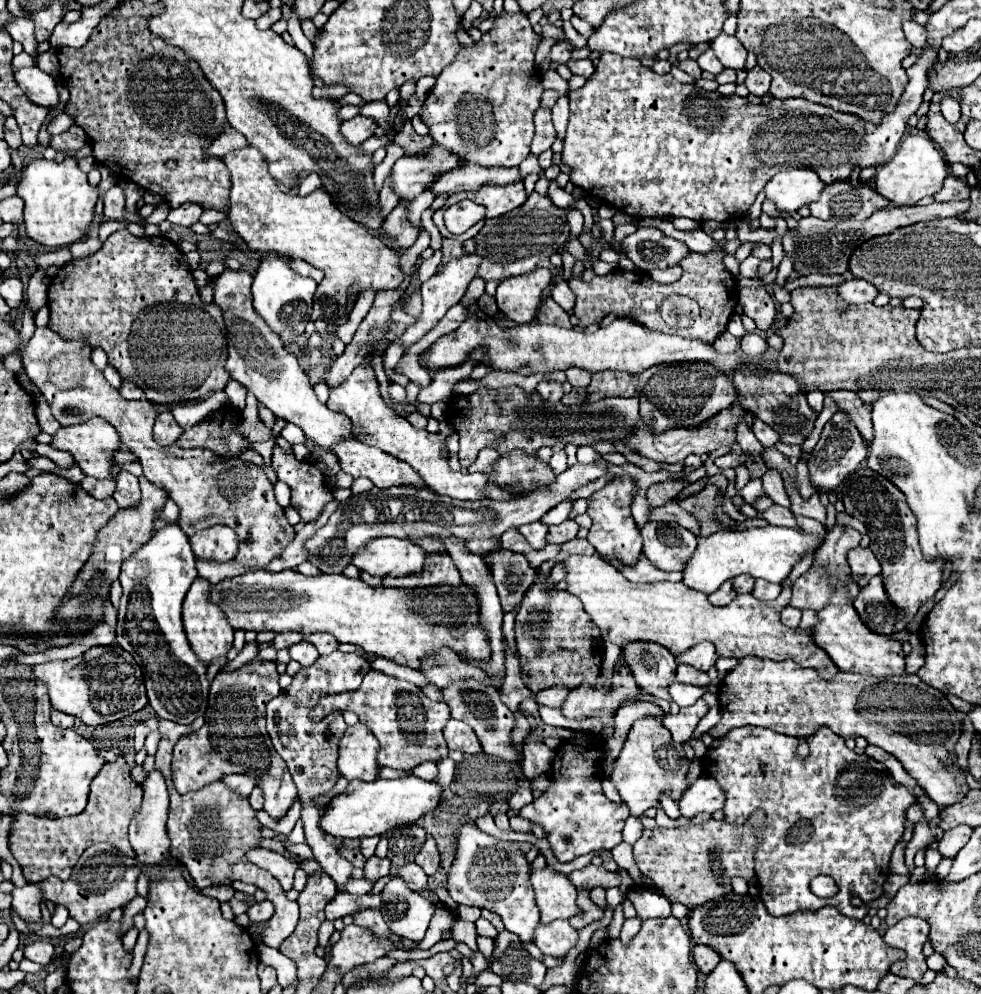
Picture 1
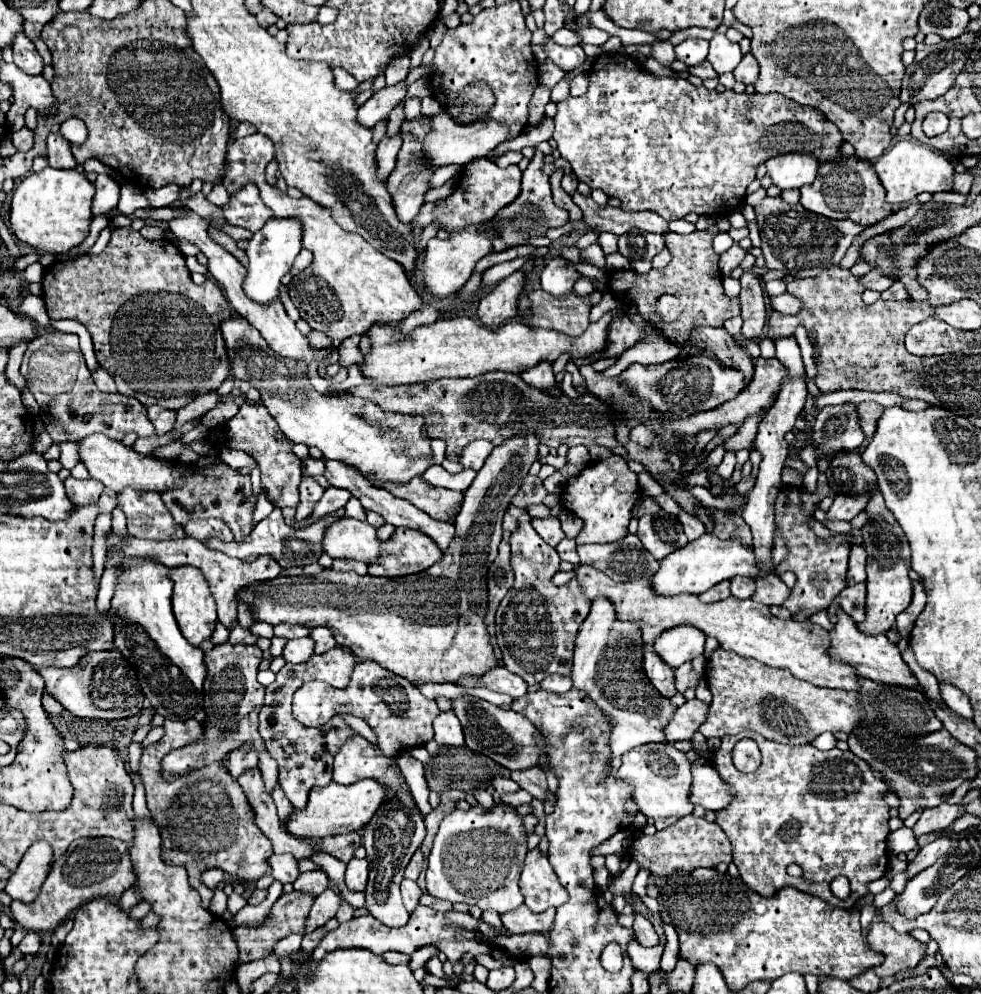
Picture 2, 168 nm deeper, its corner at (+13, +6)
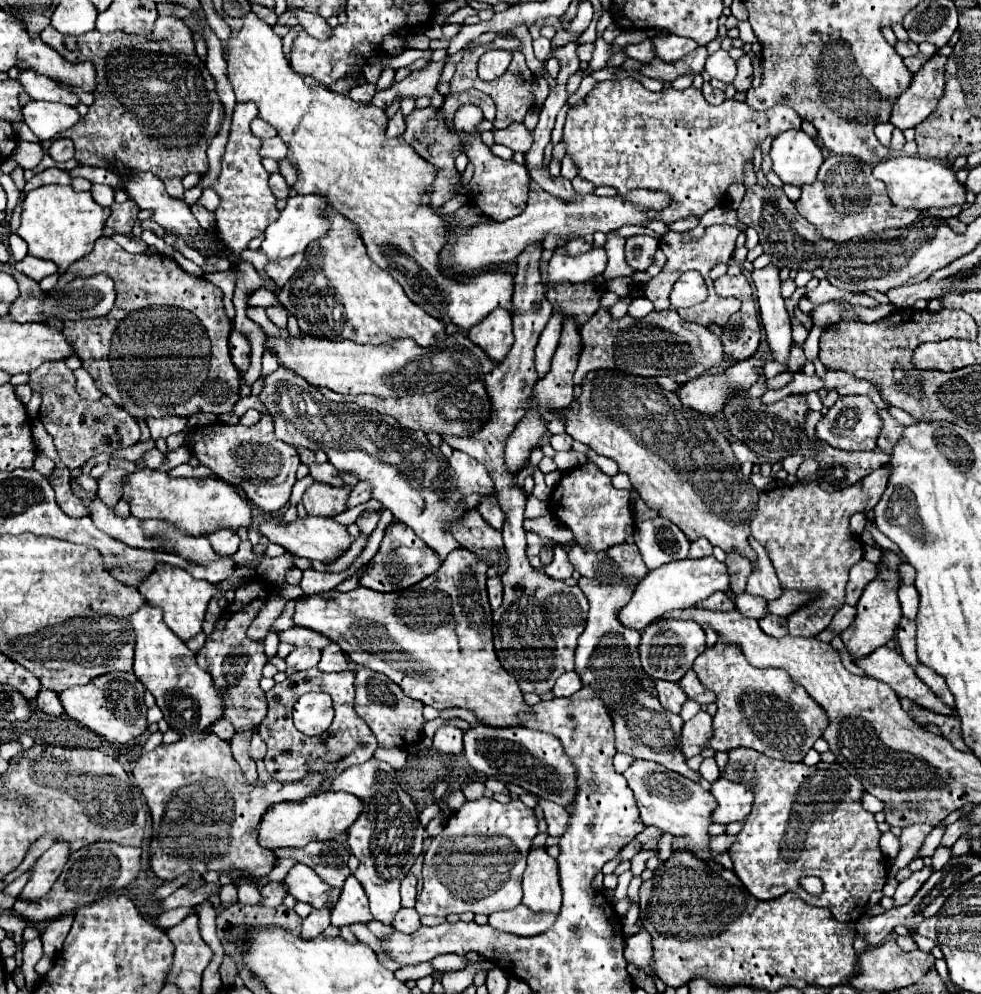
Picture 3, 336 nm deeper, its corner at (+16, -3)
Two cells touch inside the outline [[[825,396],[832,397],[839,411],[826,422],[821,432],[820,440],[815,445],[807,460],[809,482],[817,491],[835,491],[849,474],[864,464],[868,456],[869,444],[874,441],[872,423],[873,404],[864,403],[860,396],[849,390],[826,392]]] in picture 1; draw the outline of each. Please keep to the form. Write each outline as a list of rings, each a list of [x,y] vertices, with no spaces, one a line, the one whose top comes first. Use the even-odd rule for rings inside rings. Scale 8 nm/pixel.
[[[835,390],[826,392],[825,396],[832,397],[838,405],[839,411],[845,412],[855,424],[858,431],[865,439],[865,443],[874,441],[874,430],[872,423],[873,404],[864,403],[860,396],[849,390]]]
[[[836,412],[823,428],[820,440],[807,460],[807,467],[810,471],[809,482],[816,487],[817,491],[835,491],[849,474],[864,464],[868,456],[869,444],[865,443],[860,431],[845,412]]]

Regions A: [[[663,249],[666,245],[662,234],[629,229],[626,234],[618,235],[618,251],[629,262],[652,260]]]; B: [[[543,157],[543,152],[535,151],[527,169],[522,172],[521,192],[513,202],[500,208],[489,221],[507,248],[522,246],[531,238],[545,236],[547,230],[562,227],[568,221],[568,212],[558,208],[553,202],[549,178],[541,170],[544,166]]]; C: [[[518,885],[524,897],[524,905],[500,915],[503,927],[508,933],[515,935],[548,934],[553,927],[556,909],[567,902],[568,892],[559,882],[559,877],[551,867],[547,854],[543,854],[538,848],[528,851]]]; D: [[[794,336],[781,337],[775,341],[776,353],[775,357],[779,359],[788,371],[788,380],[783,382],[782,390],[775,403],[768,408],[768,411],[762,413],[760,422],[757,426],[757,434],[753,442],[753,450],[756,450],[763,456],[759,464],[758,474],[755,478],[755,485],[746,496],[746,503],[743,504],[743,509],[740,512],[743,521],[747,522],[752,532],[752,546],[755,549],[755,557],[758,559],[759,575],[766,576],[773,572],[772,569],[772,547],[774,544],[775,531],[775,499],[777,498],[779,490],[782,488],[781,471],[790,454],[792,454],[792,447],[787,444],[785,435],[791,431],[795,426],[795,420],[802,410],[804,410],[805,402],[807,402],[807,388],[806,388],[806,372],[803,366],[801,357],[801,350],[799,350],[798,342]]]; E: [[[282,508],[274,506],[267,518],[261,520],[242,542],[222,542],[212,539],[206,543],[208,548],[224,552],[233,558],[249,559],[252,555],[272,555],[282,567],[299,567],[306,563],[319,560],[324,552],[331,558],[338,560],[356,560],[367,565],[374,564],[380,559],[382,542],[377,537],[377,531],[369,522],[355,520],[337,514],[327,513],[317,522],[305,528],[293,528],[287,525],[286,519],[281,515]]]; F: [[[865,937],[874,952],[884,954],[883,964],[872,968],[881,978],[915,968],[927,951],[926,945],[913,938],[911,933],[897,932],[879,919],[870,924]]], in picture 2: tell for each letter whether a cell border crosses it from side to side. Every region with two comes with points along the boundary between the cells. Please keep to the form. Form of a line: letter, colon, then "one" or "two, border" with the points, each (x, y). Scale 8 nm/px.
A: one
B: one
C: two, border (523, 905), (536, 912), (548, 908), (555, 909)
D: one
E: two, border (343, 517), (336, 519), (326, 528), (321, 542), (324, 551)
F: one

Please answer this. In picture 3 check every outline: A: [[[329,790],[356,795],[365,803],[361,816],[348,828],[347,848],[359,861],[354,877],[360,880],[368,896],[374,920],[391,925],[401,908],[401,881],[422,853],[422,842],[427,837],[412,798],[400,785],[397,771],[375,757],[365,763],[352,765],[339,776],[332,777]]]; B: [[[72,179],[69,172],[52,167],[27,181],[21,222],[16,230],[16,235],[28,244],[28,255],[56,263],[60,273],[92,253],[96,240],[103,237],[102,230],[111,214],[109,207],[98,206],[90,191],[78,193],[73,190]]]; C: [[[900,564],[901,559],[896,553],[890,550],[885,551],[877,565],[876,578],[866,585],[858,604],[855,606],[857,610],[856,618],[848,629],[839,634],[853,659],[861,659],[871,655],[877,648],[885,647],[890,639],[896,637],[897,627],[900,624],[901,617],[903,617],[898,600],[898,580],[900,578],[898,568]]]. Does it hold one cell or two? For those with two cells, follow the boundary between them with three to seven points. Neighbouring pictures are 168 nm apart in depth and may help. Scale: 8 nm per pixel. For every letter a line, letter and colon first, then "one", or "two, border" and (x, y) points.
A: one
B: two, border (70, 185), (45, 184), (33, 188), (24, 195)
C: one

